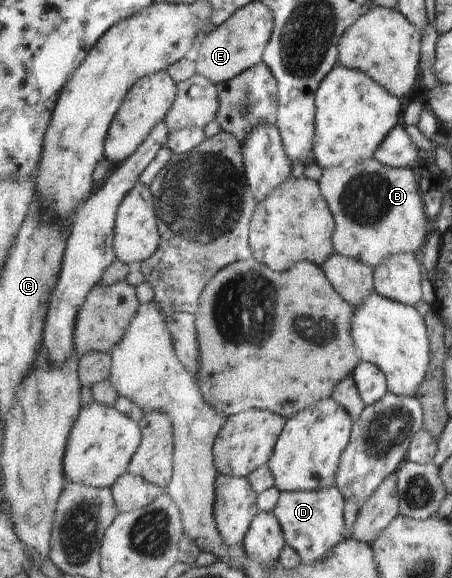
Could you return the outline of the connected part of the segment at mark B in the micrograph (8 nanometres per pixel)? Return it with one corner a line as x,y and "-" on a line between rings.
372,159
360,162
353,167
350,165
332,166
332,168
324,170
319,184
336,218
334,245
338,254
366,262
374,269
380,268
380,264
384,264
388,260
388,256
396,256
400,253
421,256
422,248
431,233
431,219
428,216
428,206
419,186
419,176
414,174
413,170
392,168
377,159

